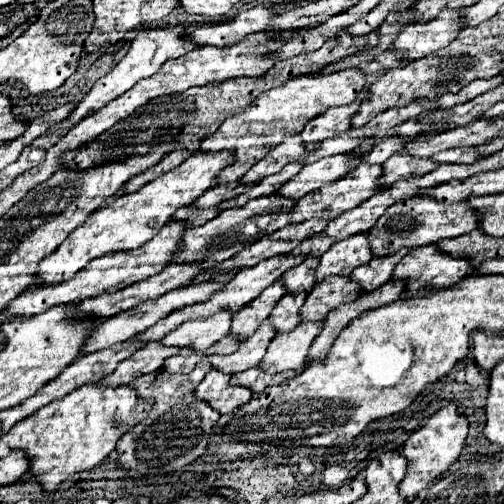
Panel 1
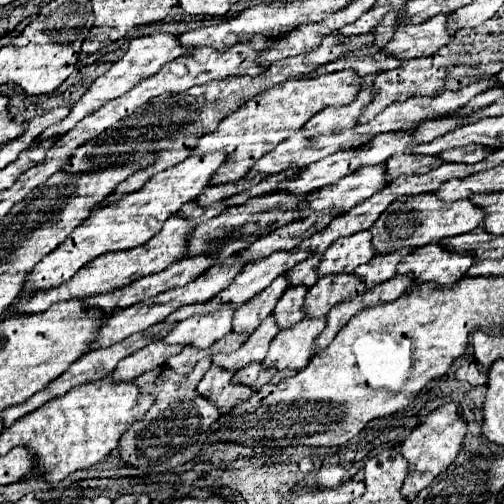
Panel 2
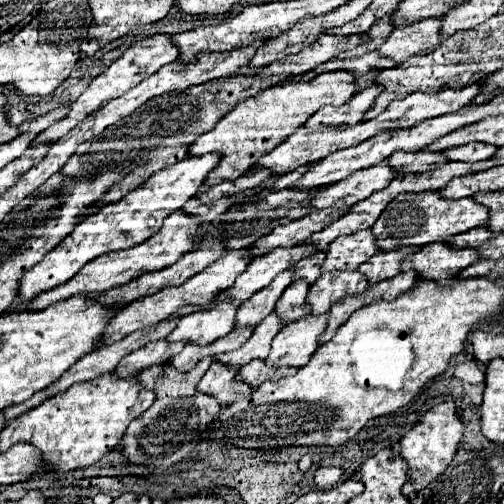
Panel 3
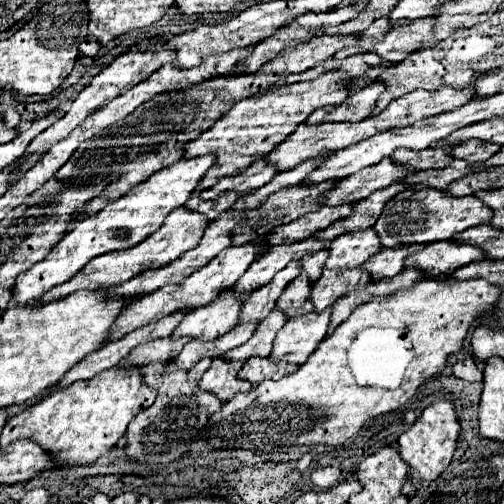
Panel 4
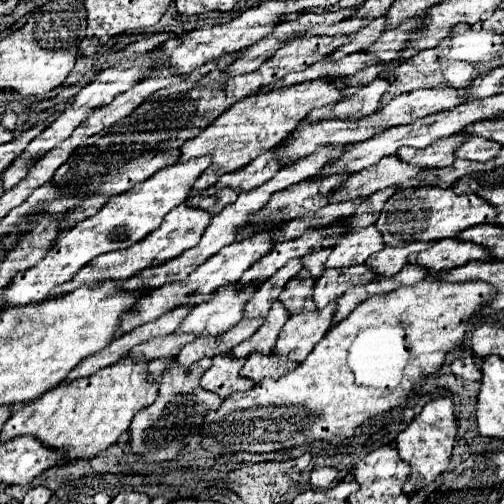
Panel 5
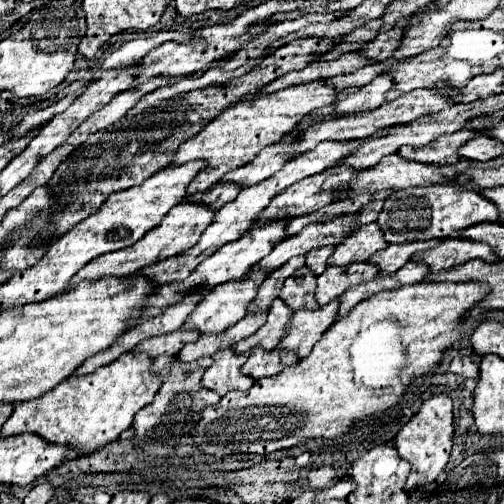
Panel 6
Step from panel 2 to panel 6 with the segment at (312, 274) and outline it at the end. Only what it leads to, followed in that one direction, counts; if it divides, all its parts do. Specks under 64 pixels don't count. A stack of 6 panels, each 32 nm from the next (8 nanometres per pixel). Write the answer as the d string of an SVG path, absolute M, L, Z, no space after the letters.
M324 246L324 248L318 248L318 250L308 252L306 266L312 270L314 276L320 276L326 270L326 260L332 254L332 250L334 250L334 246Z

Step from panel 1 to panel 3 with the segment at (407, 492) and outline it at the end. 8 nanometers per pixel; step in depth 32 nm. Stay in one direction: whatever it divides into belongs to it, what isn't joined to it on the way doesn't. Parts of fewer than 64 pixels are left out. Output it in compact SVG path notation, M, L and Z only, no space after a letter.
M442 402L428 410L416 426L400 440L400 454L408 462L408 484L402 486L402 492L406 498L414 498L418 490L426 488L430 482L434 482L454 460L460 440L464 434L464 424L456 414L456 404L454 402Z

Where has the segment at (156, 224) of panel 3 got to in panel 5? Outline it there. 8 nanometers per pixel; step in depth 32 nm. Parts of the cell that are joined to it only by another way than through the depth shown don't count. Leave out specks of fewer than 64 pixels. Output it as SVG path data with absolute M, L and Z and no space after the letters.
M202 156L196 160L188 160L188 162L176 162L172 166L162 168L160 172L156 172L154 176L150 176L148 180L140 182L140 190L128 190L124 194L112 196L108 200L108 204L94 216L78 222L76 226L72 226L70 230L66 230L56 244L50 248L50 252L46 254L46 258L42 258L36 266L32 266L26 272L20 272L12 284L8 288L4 288L4 298L6 298L6 306L26 306L26 304L38 304L42 302L56 286L68 282L84 264L88 264L92 258L112 252L112 250L124 250L130 248L132 244L140 242L142 238L146 238L150 232L154 232L164 216L186 202L192 184L198 180L198 176L202 176L206 172L206 168L210 166L210 158Z

